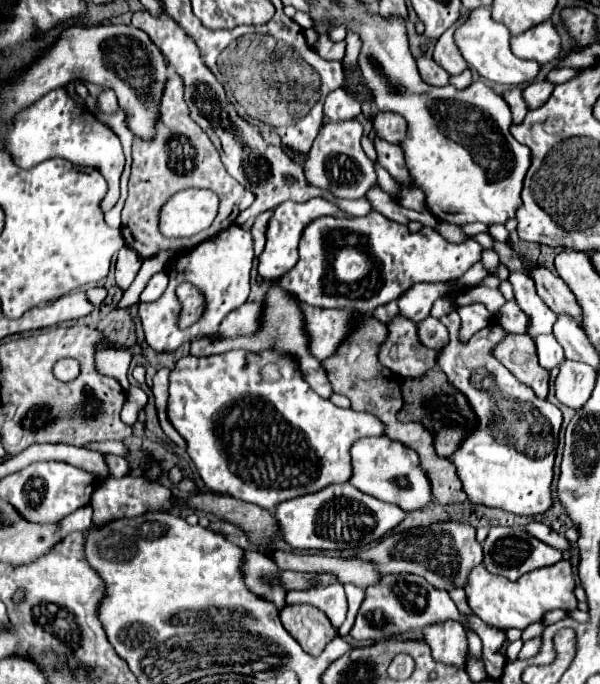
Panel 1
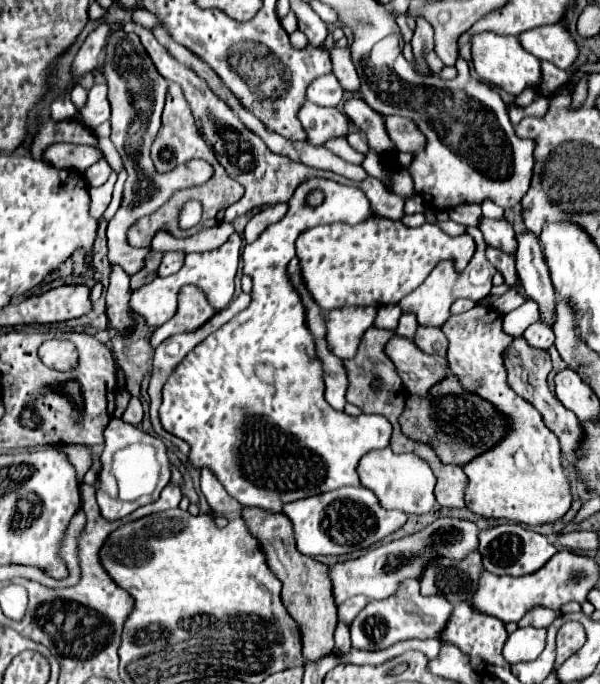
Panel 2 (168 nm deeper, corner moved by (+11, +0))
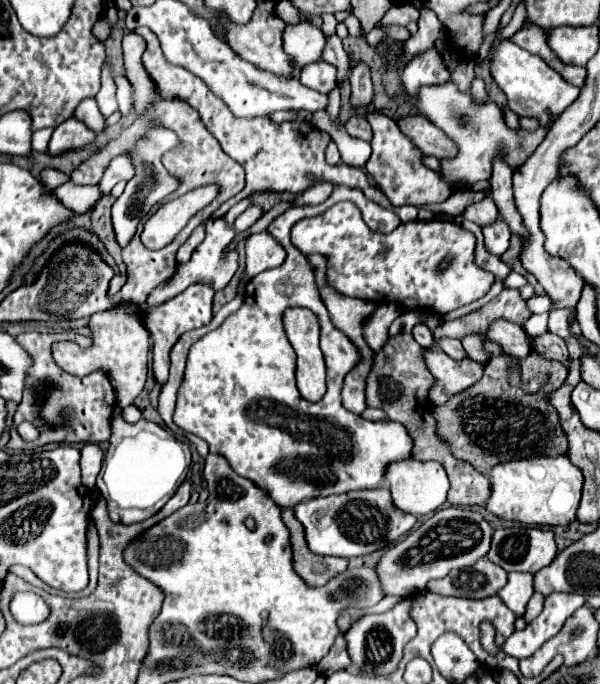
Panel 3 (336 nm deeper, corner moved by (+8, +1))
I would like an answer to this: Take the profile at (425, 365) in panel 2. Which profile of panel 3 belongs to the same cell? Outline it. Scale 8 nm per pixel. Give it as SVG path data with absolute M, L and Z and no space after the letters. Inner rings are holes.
M424 350L424 362L426 368L432 372L436 384L430 388L428 400L432 404L444 404L450 396L466 390L482 376L482 366L474 360L452 360L444 352L436 350Z

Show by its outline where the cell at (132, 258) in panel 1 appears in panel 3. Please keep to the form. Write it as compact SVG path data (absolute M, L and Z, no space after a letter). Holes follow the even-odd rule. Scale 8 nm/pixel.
M122 302L116 304L104 312L96 312L90 318L90 330L92 330L92 348L81 348L70 341L56 342L52 346L52 358L56 364L72 374L72 376L86 376L98 368L102 368L108 376L110 382L116 390L118 406L130 406L134 398L142 392L144 382L146 382L146 372L148 372L148 348L150 348L150 336L148 328L144 328L144 312L146 308L134 302Z

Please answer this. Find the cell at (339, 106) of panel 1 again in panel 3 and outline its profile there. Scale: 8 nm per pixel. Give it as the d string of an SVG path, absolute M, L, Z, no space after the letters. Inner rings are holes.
M312 62L306 64L302 68L300 74L300 82L312 90L318 90L322 94L330 94L336 86L338 86L338 78L336 78L336 68L328 62Z

